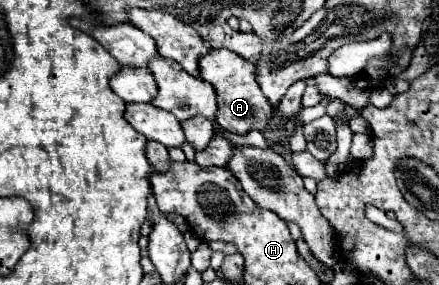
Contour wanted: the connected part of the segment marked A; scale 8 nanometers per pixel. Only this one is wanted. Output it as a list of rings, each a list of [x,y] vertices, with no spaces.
[[[212,49],[210,53],[206,53],[200,59],[200,77],[208,83],[212,83],[212,87],[216,89],[216,97],[218,97],[218,113],[214,117],[214,121],[218,123],[218,127],[230,131],[230,133],[238,133],[238,135],[248,135],[252,129],[264,131],[272,117],[274,117],[274,109],[270,107],[268,99],[262,95],[256,79],[254,79],[254,63],[242,59],[240,55],[236,55],[230,49]]]

